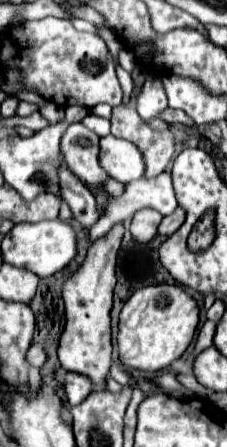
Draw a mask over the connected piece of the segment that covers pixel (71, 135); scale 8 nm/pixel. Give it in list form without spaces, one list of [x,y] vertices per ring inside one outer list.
[[[81,122],[69,124],[61,138],[61,154],[65,164],[75,176],[91,186],[101,186],[107,180],[107,174],[99,166],[99,136],[87,130]]]

